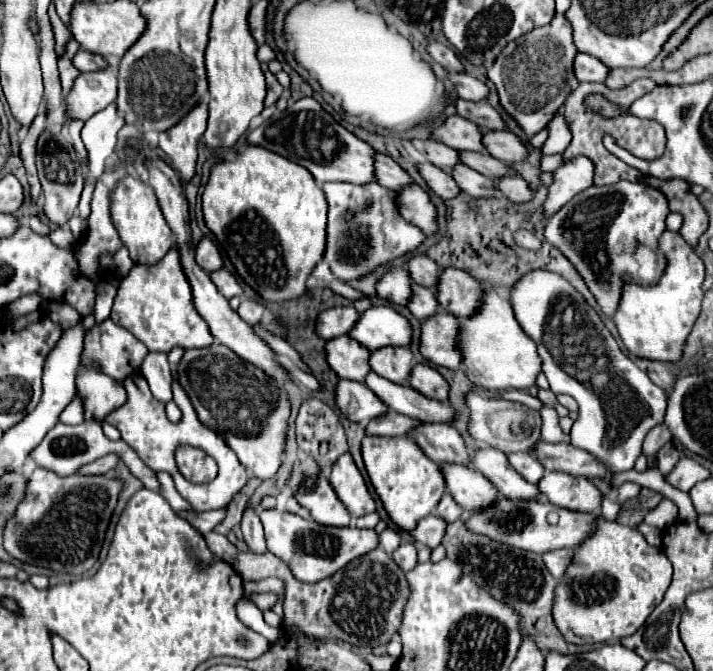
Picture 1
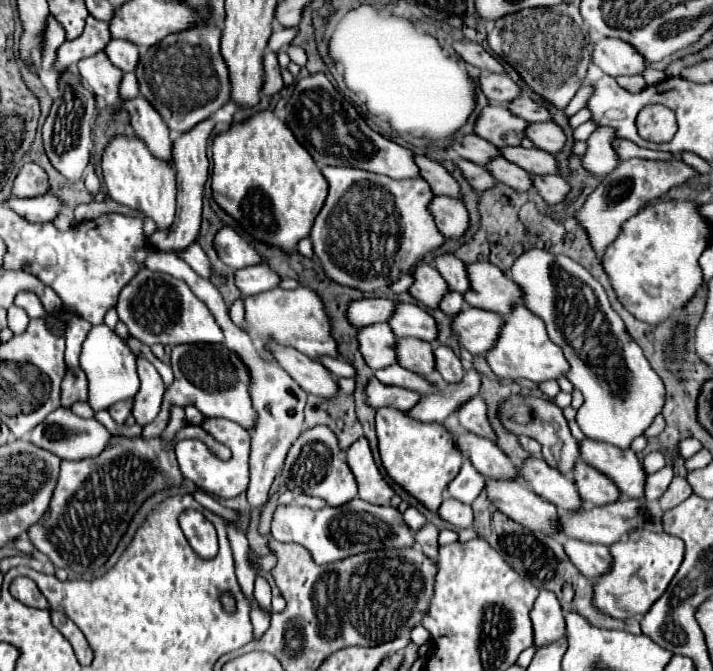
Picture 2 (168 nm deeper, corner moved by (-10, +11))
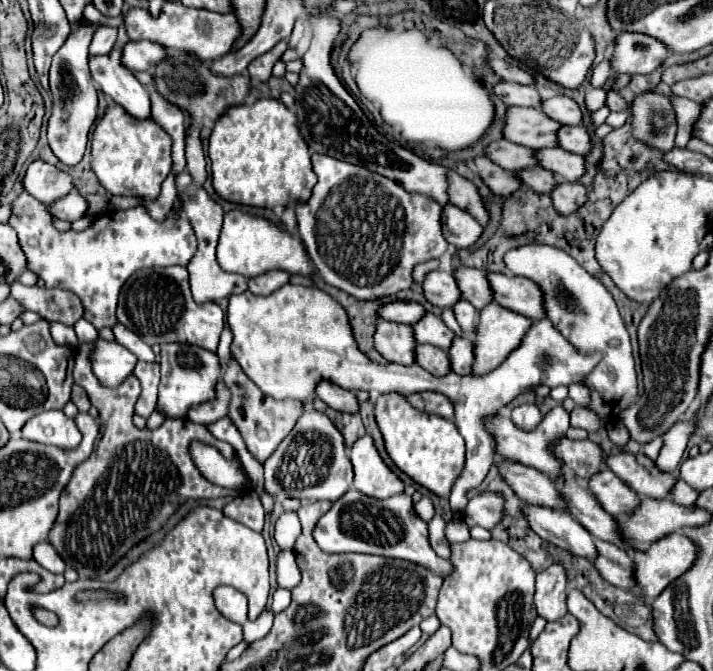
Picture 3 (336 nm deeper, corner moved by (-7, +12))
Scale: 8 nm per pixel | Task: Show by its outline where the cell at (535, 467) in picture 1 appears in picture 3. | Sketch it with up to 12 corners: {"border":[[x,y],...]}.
{"border":[[536,404],[512,410],[512,422],[520,430],[534,430],[542,420]]}

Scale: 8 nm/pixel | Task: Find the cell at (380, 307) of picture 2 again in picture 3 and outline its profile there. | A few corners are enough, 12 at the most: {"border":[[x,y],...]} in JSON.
{"border":[[392,300],[380,306],[382,320],[416,324],[424,308],[416,302]]}

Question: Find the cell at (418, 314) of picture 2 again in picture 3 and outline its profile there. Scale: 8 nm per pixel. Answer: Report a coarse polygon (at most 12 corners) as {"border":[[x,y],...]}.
{"border":[[434,316],[416,322],[414,338],[448,350],[454,332]]}

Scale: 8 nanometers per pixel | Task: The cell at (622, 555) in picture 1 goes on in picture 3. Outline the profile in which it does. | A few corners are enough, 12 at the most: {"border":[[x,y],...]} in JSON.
{"border":[[682,532],[632,546],[636,588],[656,598],[696,558]]}

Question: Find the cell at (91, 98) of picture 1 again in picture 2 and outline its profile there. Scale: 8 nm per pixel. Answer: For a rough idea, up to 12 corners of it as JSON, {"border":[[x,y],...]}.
{"border":[[105,51],[77,63],[107,105],[117,103],[123,73]]}

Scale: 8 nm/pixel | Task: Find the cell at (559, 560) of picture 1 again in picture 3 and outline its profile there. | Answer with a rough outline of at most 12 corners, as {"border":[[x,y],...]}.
{"border":[[600,542],[592,564],[600,576],[622,590],[632,590],[632,556]]}

